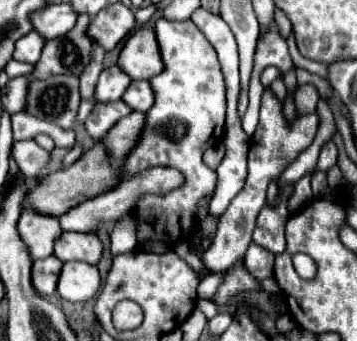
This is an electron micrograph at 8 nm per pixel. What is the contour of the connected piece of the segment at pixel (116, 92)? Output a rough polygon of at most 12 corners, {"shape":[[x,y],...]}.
{"shape":[[116,65],[100,73],[96,99],[84,99],[78,123],[84,125],[90,109],[82,105],[118,101],[130,77]]}

